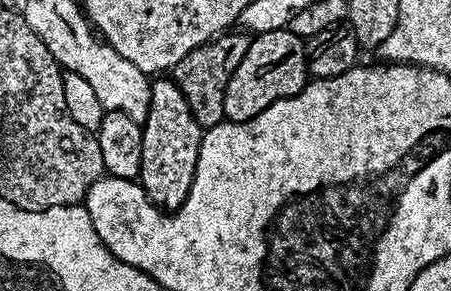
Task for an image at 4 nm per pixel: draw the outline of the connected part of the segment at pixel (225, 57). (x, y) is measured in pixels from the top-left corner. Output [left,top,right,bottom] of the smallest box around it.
[170,31,252,130]

